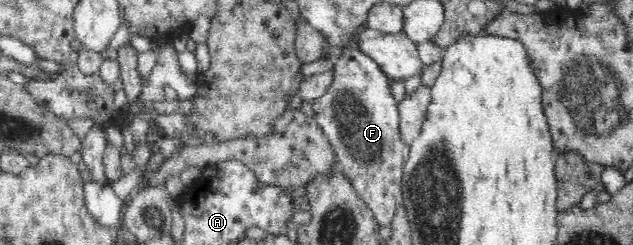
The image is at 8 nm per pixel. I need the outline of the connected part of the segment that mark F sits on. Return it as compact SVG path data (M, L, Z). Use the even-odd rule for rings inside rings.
M345 49L342 57L332 69L333 81L330 88L313 103L313 118L328 138L337 169L344 172L350 183L373 211L376 221L384 227L390 226L398 205L402 204L402 171L404 165L404 143L398 129L398 102L392 95L391 78L384 74L382 68L370 56L360 49Z

